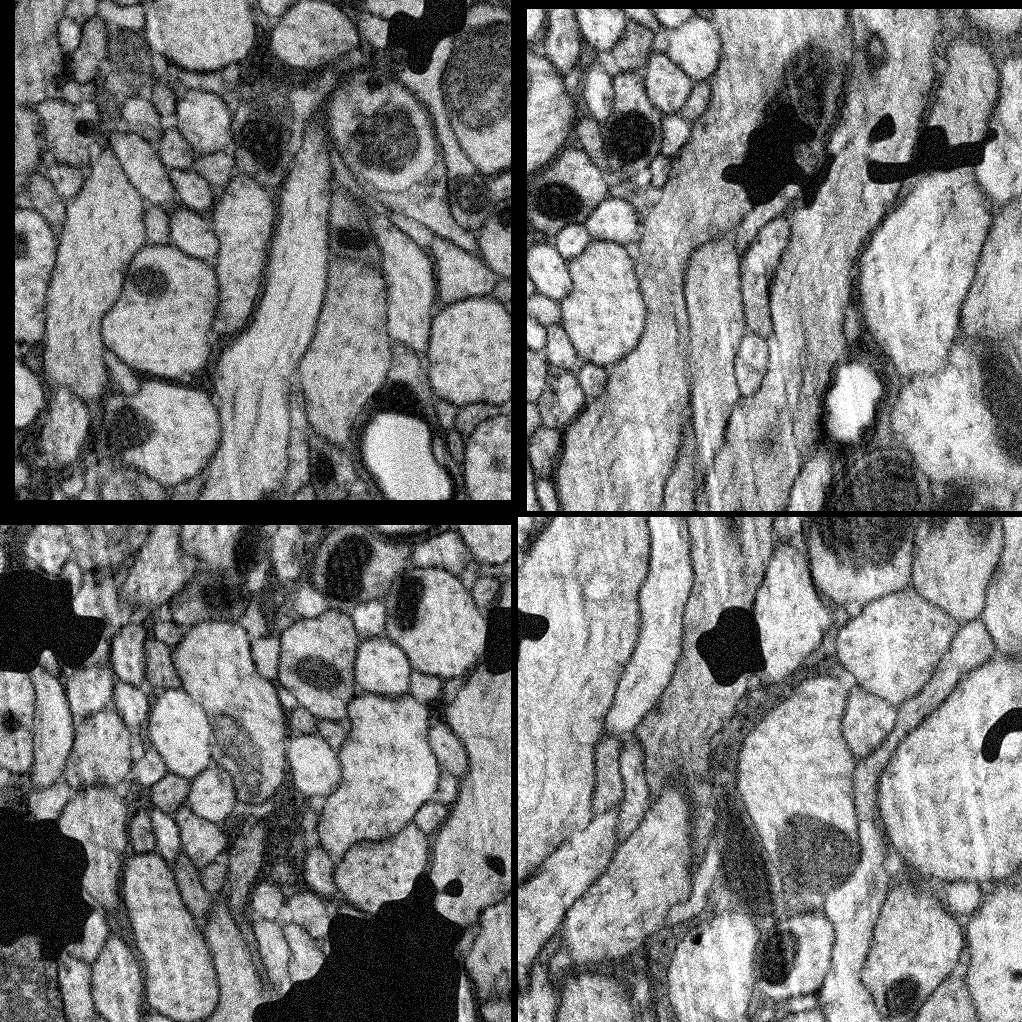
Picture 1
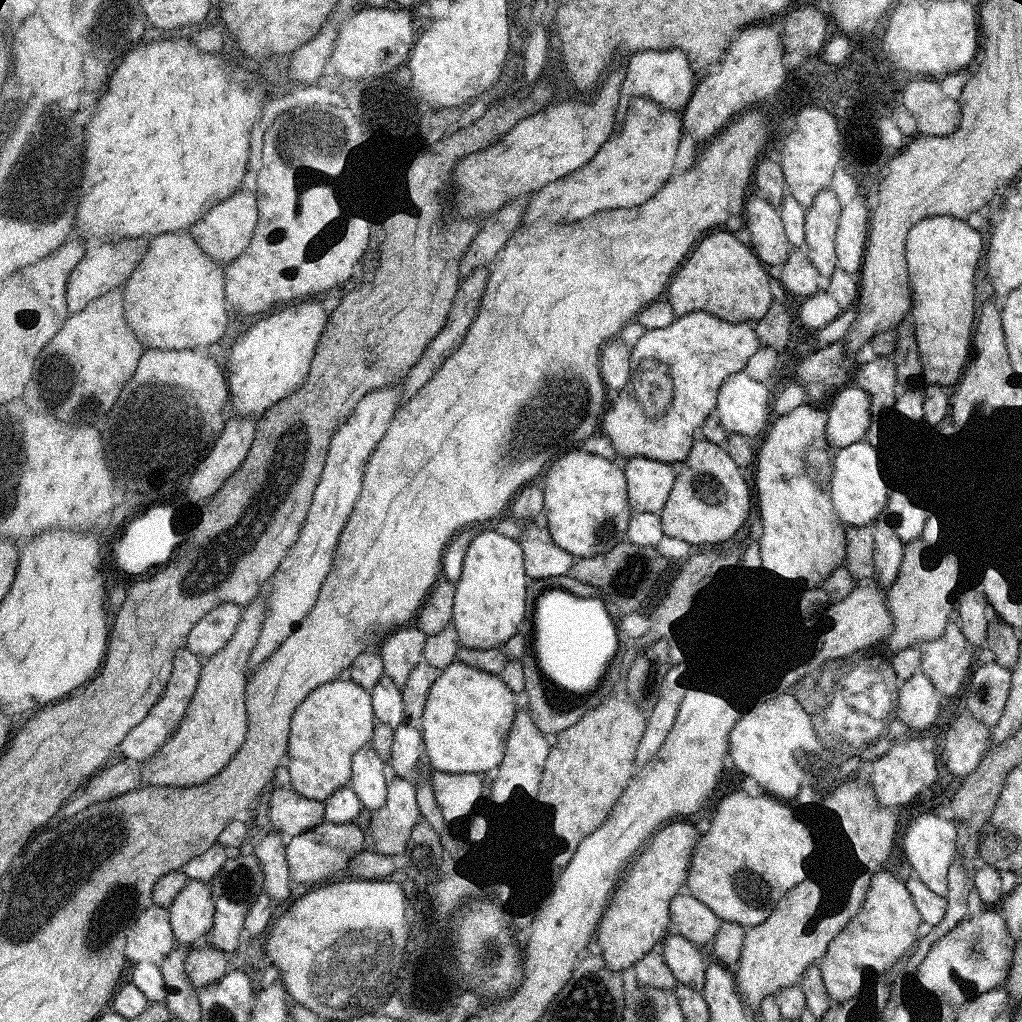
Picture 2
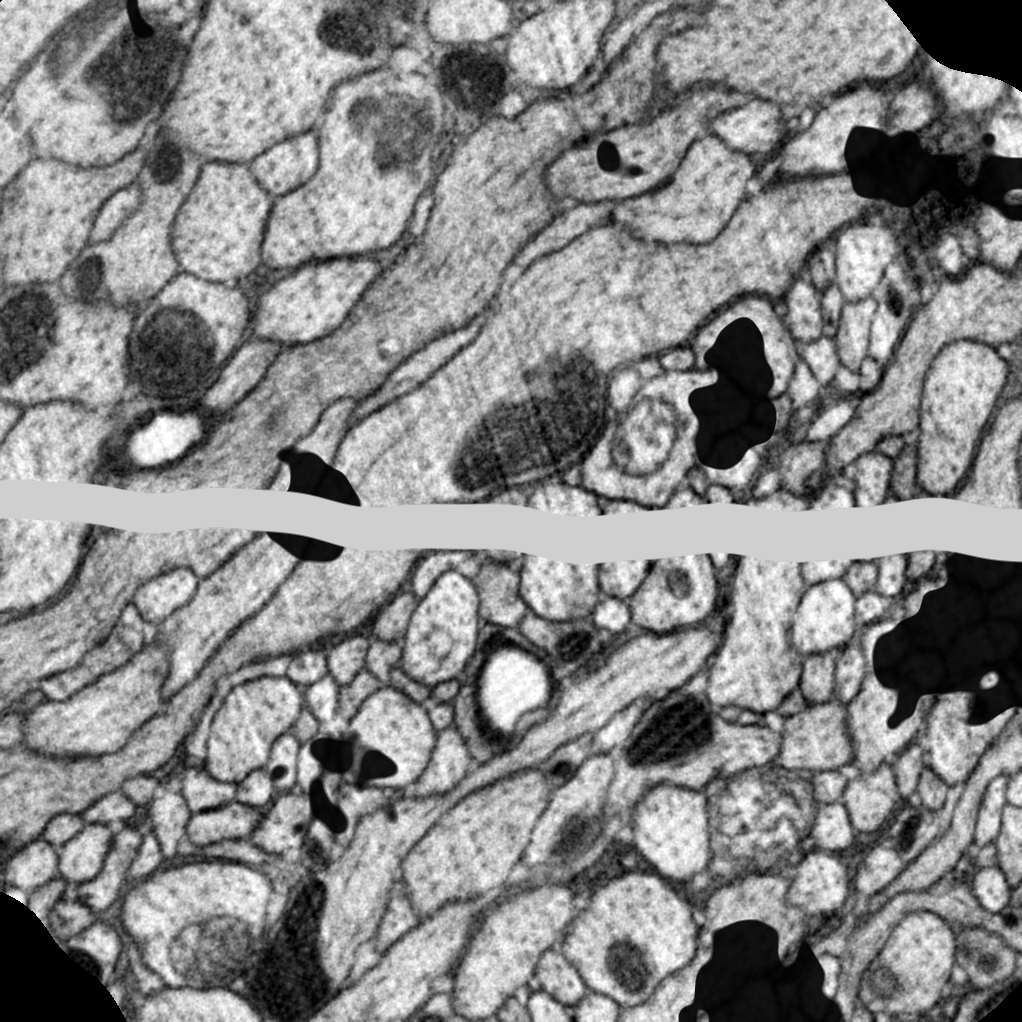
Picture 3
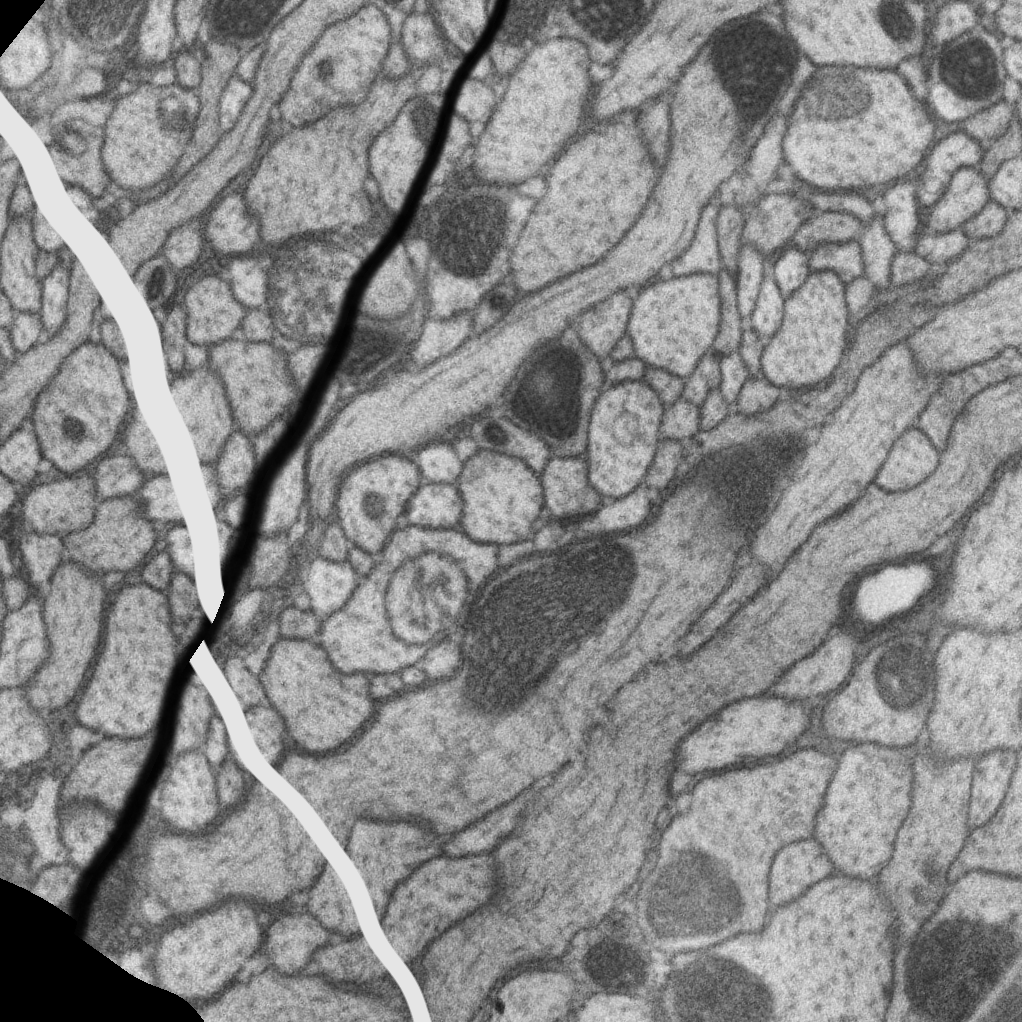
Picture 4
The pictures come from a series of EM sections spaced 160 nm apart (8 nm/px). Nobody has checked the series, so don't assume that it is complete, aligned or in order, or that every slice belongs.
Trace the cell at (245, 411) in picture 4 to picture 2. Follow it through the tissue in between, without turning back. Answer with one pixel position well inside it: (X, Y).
(859, 620)

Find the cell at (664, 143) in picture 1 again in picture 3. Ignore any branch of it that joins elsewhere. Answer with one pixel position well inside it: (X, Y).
(117, 806)

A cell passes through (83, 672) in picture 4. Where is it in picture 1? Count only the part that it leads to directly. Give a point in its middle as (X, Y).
(89, 840)

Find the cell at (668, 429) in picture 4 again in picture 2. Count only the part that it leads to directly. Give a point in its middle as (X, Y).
(440, 650)

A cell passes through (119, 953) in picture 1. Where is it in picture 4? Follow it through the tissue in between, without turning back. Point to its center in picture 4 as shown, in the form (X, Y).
(12, 733)

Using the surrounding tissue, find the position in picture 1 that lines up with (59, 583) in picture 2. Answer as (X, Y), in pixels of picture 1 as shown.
(910, 352)

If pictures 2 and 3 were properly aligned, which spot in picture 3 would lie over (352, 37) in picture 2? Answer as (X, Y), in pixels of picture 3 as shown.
(446, 9)

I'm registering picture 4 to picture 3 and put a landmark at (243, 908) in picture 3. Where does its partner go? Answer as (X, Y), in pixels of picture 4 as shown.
(798, 141)

